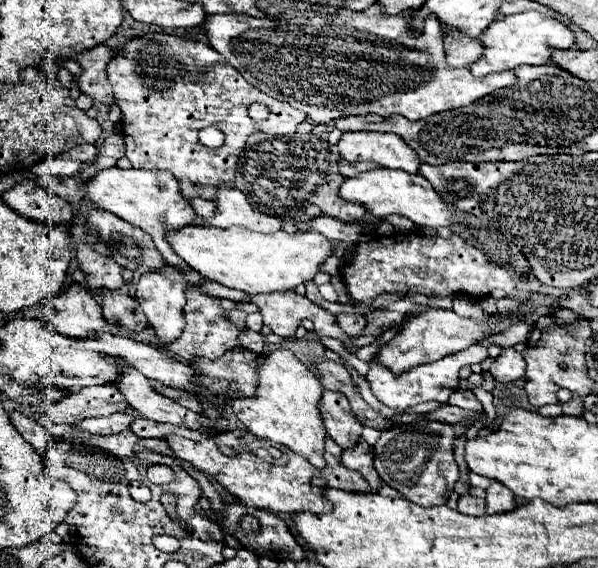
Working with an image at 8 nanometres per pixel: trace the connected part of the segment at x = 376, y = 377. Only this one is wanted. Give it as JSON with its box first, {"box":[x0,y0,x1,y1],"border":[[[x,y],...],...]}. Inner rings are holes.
{"box":[367,344,487,414],"border":[[[473,344],[471,348],[467,350],[461,350],[453,356],[445,356],[437,362],[431,362],[431,364],[421,364],[421,366],[415,366],[407,372],[401,372],[401,374],[393,374],[387,366],[383,366],[377,358],[373,358],[369,362],[369,376],[367,376],[367,382],[369,382],[369,388],[373,392],[373,396],[383,402],[385,406],[389,406],[391,410],[399,412],[399,414],[405,414],[409,408],[417,406],[417,404],[423,404],[423,402],[439,402],[439,404],[445,404],[449,400],[449,396],[459,388],[459,370],[465,366],[465,364],[471,364],[471,362],[483,362],[487,358],[487,348],[481,346],[481,344]]]}

